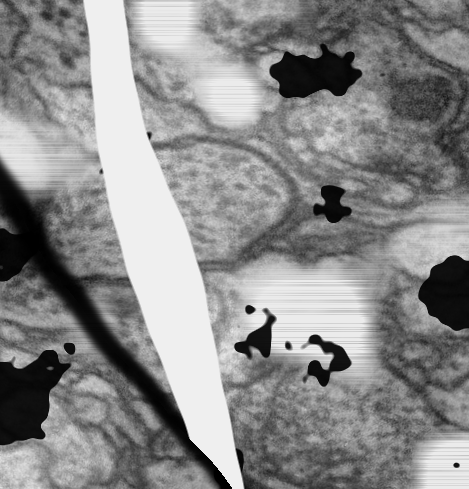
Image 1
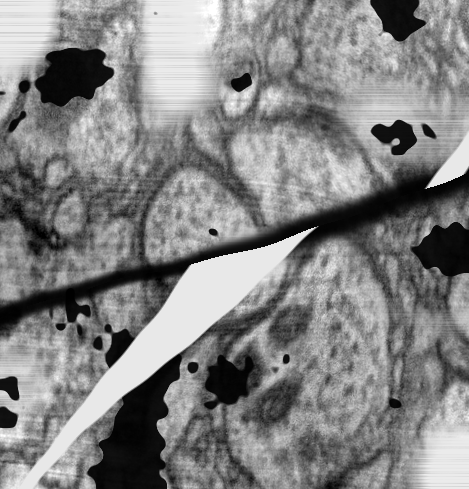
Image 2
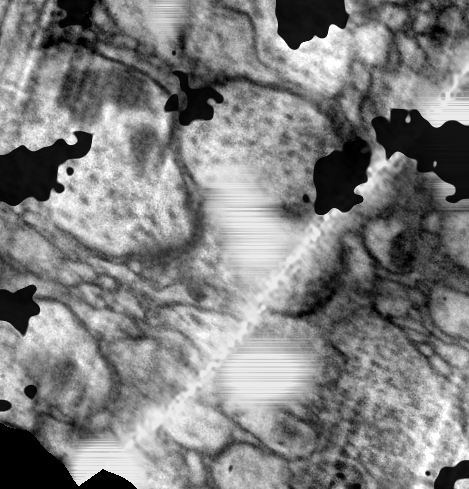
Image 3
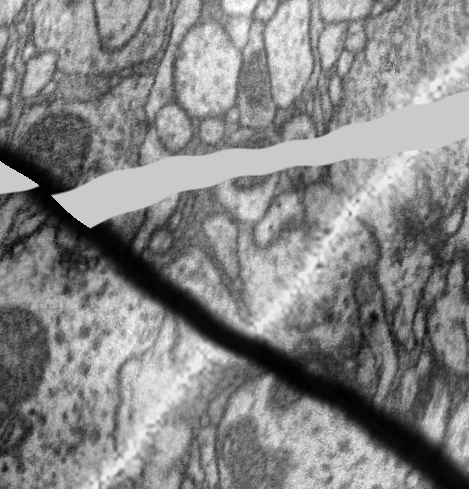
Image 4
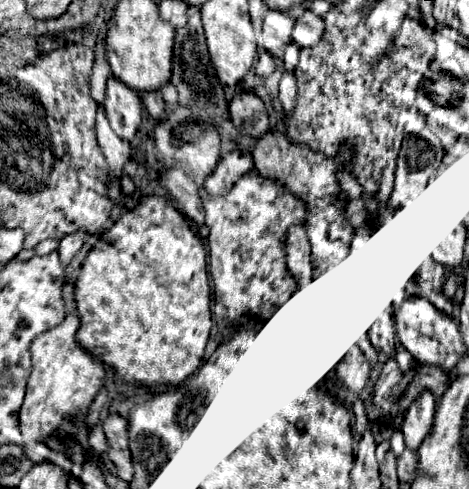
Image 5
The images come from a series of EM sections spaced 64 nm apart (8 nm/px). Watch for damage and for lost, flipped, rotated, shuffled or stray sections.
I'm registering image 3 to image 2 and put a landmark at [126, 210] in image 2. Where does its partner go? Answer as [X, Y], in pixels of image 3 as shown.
[338, 100]

